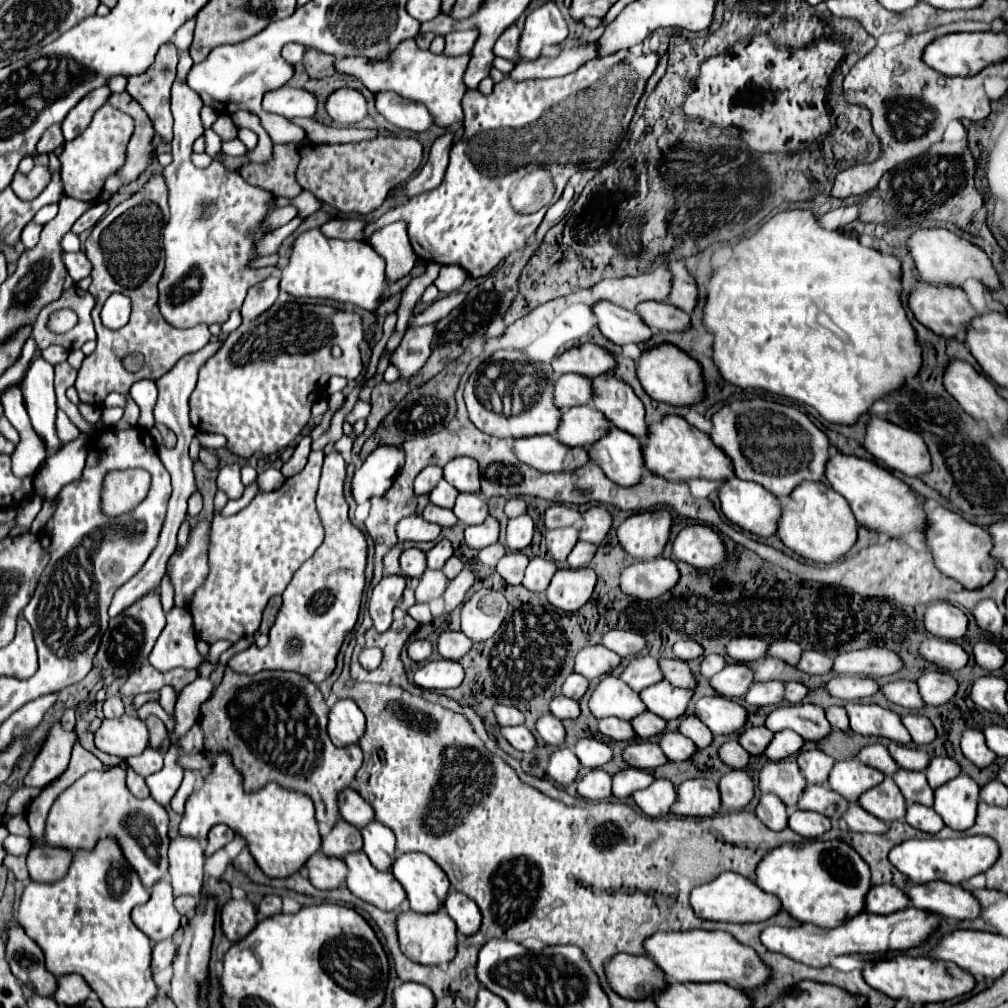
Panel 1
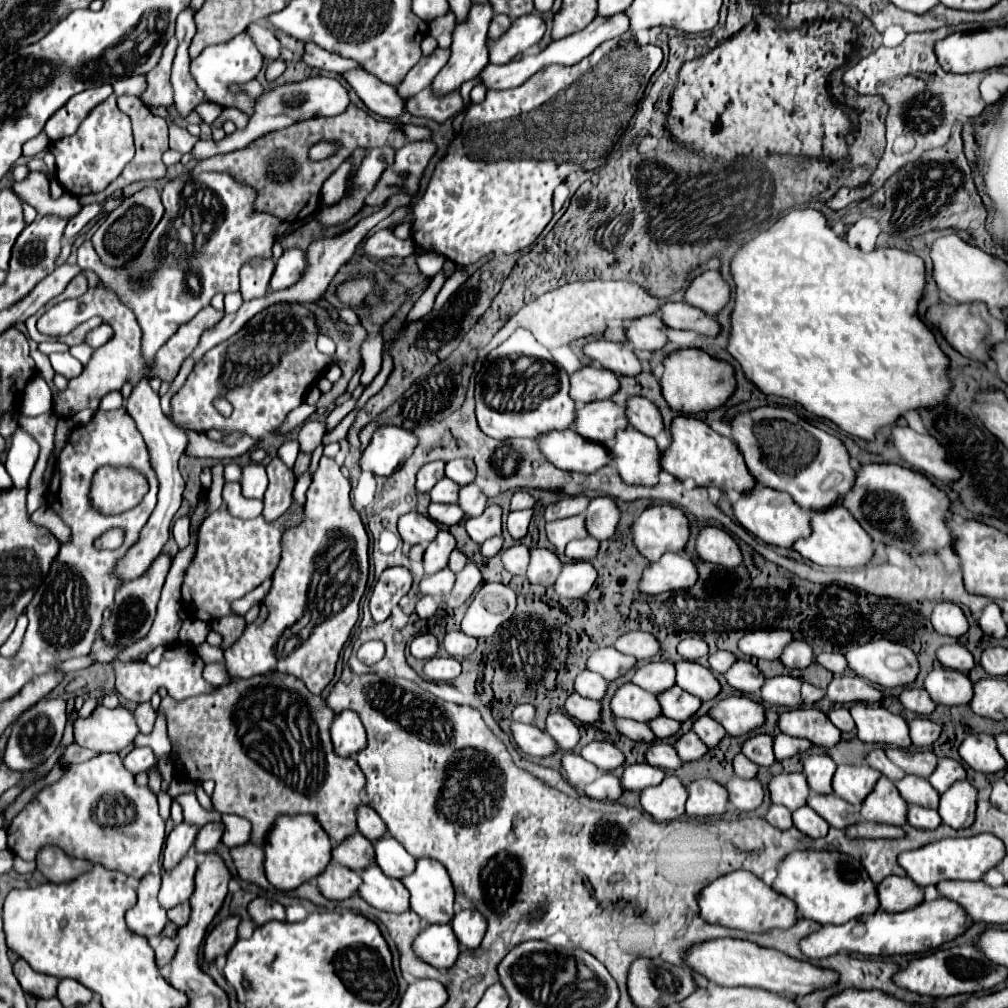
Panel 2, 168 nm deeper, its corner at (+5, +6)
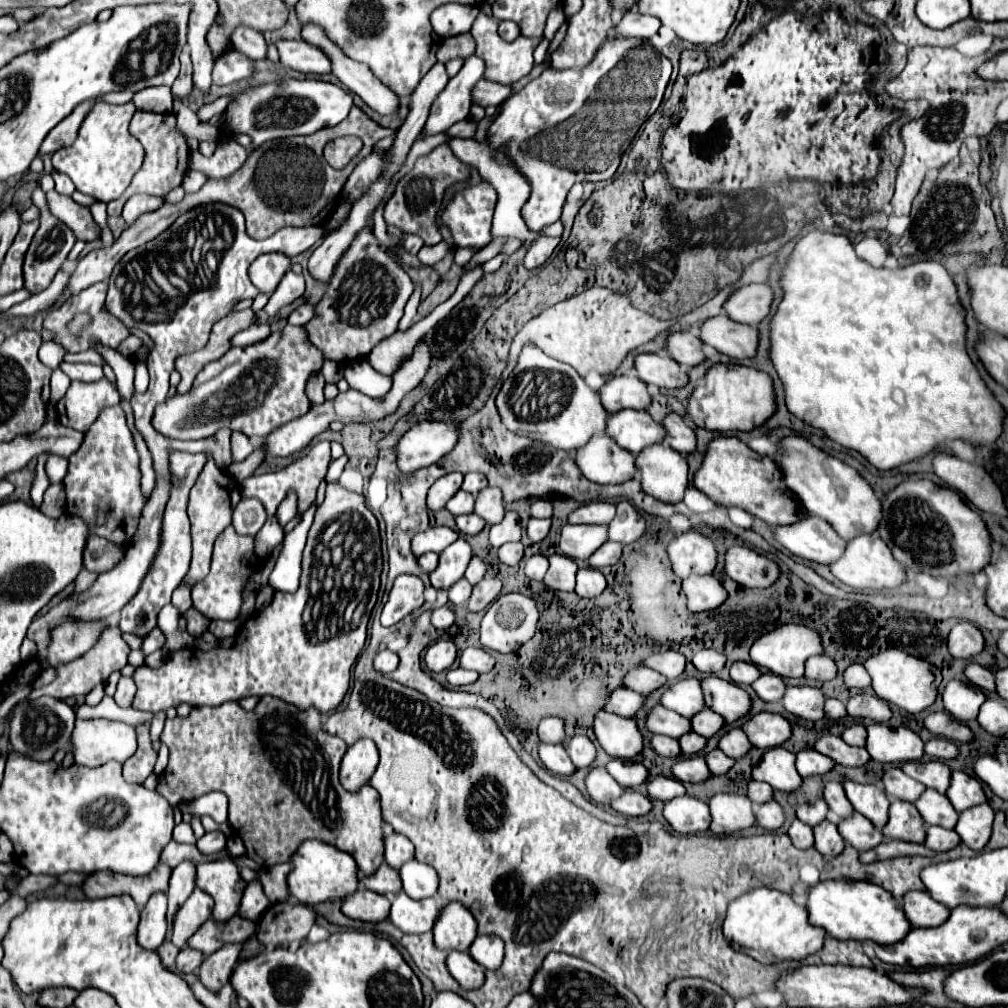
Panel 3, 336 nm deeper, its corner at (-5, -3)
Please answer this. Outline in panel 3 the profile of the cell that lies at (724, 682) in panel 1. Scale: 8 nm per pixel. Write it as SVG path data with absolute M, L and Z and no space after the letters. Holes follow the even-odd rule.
M764 673L752 683L752 689L756 691L756 695L762 701L780 701L786 691L786 685L784 685L782 677L778 677L774 673Z

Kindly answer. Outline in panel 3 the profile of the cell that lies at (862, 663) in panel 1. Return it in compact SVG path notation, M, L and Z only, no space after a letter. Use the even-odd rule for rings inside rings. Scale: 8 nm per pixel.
M888 649L884 653L870 657L868 661L864 661L864 667L868 669L868 675L872 677L874 693L880 699L884 699L884 701L908 711L908 713L920 713L920 711L928 709L934 703L936 693L938 693L938 685L942 681L938 667L934 667L926 659L912 657L900 649Z

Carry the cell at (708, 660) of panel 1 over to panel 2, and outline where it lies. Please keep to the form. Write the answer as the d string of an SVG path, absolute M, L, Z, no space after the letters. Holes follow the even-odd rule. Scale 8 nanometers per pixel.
M716 652L710 656L710 670L716 674L724 674L734 662L736 662L736 656L732 652Z

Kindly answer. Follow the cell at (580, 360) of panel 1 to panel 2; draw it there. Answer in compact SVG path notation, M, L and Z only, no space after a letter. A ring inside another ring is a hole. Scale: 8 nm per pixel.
M594 340L586 344L584 354L596 360L600 366L622 376L636 376L642 372L642 362L628 342L616 344L608 340Z

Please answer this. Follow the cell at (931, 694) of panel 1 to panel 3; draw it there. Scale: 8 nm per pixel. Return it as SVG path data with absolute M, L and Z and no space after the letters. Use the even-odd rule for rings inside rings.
M950 681L944 691L944 709L958 721L976 719L980 705L986 701L986 695L980 687L966 681Z

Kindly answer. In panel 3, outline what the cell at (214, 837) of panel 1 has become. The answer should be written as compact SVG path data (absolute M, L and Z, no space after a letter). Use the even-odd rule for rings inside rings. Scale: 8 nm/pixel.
M212 831L212 833L204 833L204 837L200 837L196 841L196 847L200 849L202 855L214 855L224 851L226 847L226 835L220 831Z

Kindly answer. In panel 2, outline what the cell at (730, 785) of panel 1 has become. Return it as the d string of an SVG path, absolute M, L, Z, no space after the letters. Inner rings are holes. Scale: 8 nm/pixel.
M734 776L726 784L726 790L730 794L730 804L734 808L738 808L740 812L756 810L764 800L764 788L756 778L754 780L744 780L744 778Z

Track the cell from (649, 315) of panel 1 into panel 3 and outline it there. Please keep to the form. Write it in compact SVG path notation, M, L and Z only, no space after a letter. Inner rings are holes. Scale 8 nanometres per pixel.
M726 315L710 317L698 327L698 337L714 347L716 351L732 357L732 359L746 359L754 357L758 331L750 325L736 323Z

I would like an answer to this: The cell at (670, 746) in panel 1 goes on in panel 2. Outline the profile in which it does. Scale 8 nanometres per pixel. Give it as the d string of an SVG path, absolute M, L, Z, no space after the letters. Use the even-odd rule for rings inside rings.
M688 732L684 736L680 736L674 744L678 756L684 760L684 762L690 762L690 760L698 760L706 754L706 750L710 750L694 732Z

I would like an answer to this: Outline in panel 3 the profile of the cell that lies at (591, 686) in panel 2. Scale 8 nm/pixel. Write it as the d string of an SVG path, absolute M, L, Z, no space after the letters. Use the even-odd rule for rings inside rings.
M618 687L606 695L604 711L610 711L610 713L616 713L622 717L632 717L638 711L638 707L642 705L642 701L644 701L644 697L640 693L634 693L626 687Z

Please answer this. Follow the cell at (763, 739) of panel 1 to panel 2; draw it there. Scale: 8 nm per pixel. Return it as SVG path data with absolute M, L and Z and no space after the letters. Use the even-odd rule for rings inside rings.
M756 734L752 736L744 746L742 746L742 754L746 758L750 758L754 764L770 768L776 758L772 752L772 738L768 734Z

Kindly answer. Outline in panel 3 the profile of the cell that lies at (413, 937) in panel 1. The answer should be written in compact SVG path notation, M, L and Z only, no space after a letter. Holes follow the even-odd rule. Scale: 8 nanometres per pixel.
M450 951L446 957L446 967L450 975L460 983L462 989L476 989L484 983L482 967L466 951Z

